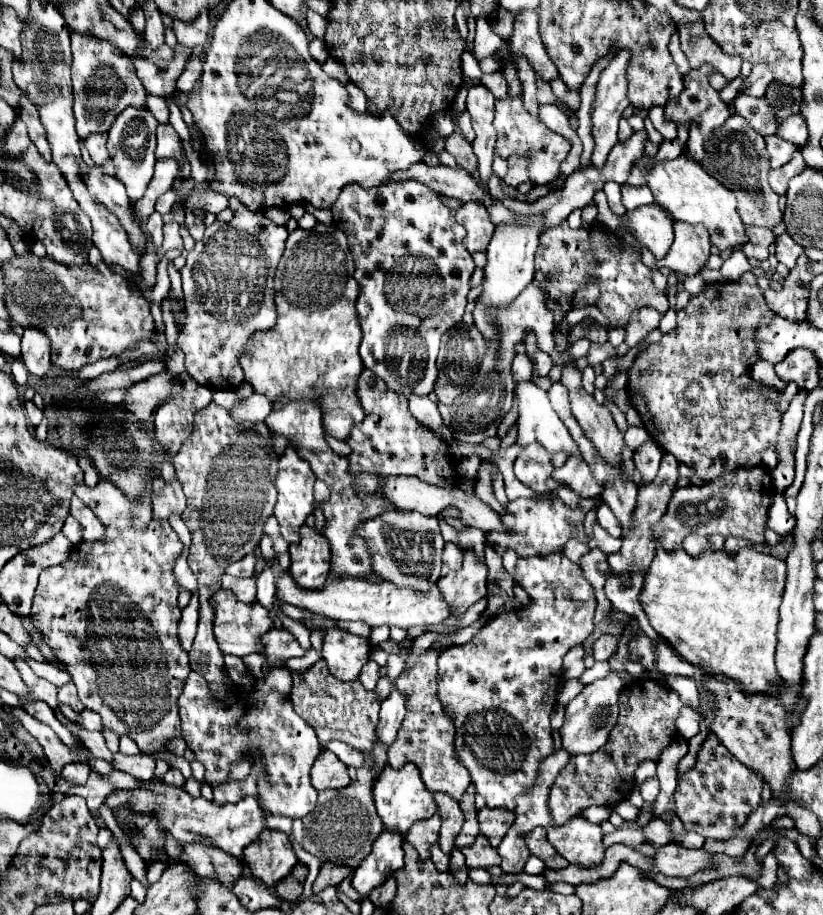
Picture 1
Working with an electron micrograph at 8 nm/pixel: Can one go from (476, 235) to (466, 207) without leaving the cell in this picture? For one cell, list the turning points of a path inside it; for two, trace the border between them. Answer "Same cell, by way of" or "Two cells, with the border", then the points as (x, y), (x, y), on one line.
Same cell, by way of (473, 221)

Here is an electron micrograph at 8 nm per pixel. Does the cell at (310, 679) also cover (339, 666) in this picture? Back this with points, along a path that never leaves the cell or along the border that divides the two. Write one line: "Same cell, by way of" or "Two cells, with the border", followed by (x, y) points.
Two cells, with the border (322, 659), (327, 664), (329, 672), (341, 682), (352, 682), (358, 678)

